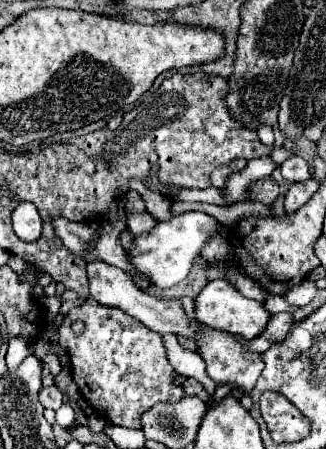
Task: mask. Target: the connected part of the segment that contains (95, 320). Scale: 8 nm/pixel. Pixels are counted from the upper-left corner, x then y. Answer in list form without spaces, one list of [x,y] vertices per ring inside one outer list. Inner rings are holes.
[[[88,297],[80,307],[74,307],[62,321],[58,329],[58,343],[68,351],[70,363],[72,363],[72,377],[74,383],[80,389],[80,395],[92,405],[92,409],[106,421],[122,427],[140,429],[140,415],[150,409],[156,403],[176,403],[182,399],[184,391],[174,383],[176,373],[166,357],[166,347],[162,343],[160,333],[148,329],[144,323],[136,321],[134,317],[128,317],[128,313],[120,309],[108,309],[106,305],[100,305],[98,301],[92,301]],[[82,321],[84,331],[74,333],[70,329],[70,323]]]

